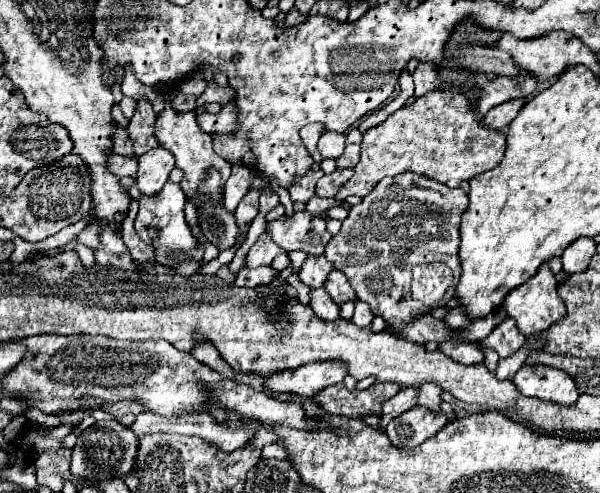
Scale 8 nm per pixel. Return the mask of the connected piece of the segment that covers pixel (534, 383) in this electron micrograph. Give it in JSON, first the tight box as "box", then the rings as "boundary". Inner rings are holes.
{"box":[512,366,578,404],"boundary":[[[522,366],[520,372],[512,378],[518,386],[518,390],[524,396],[534,396],[540,400],[552,400],[558,404],[576,404],[578,390],[572,378],[558,370],[548,366]]]}

